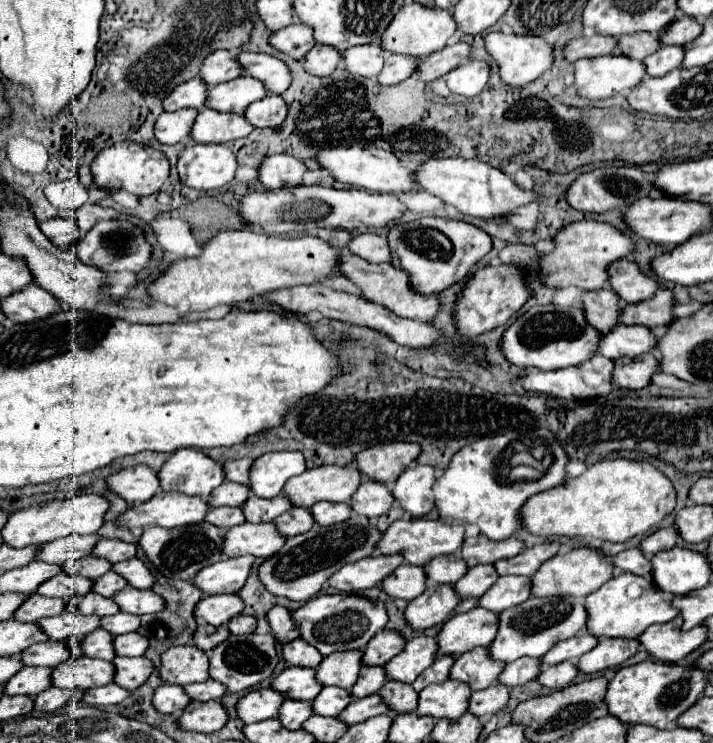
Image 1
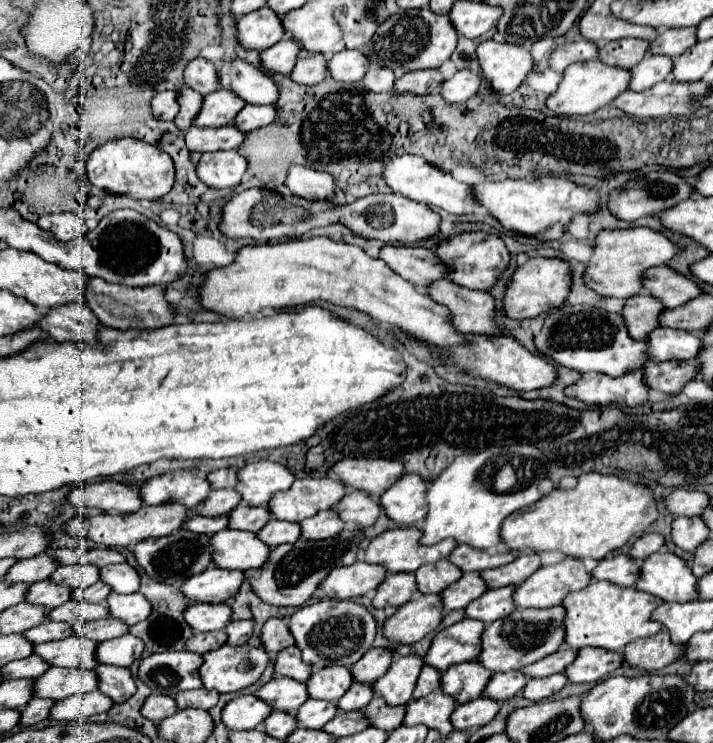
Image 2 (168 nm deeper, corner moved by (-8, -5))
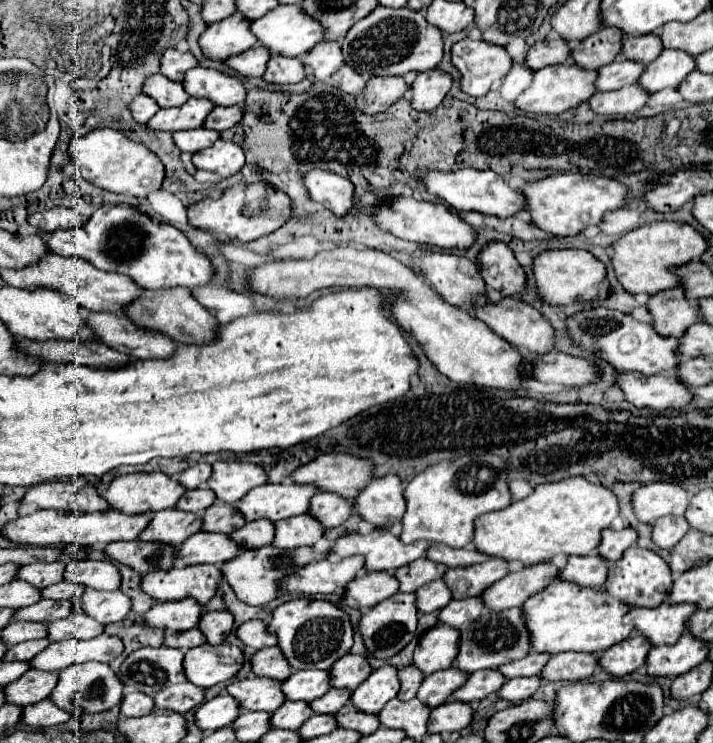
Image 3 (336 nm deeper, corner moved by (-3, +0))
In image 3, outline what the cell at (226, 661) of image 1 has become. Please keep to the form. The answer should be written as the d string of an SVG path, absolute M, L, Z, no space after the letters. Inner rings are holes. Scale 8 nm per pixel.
M221 643L221 645L199 645L187 651L183 667L185 675L193 685L213 687L217 683L231 681L237 671L243 667L245 655L239 647Z

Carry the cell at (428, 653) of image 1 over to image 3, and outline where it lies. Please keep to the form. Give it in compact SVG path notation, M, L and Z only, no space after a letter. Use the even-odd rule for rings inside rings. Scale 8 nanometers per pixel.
M383 665L375 669L351 695L351 703L365 713L379 713L389 699L399 693L399 669L395 665Z

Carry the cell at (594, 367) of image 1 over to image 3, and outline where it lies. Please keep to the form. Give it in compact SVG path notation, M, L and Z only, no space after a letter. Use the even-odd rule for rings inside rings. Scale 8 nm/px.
M619 373L615 385L623 391L625 401L639 409L683 409L691 401L691 389L679 383L673 375L639 375Z

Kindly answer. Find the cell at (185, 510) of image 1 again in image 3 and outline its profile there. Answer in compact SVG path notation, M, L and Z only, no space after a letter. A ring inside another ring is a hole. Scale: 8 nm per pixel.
M115 509L111 511L99 511L99 513L69 513L69 511L37 511L25 517L15 519L13 523L5 525L1 529L7 539L15 543L25 543L25 545L59 545L59 543L75 543L75 545L107 545L111 541L131 541L137 539L143 527L151 521L151 513L147 515L123 515Z

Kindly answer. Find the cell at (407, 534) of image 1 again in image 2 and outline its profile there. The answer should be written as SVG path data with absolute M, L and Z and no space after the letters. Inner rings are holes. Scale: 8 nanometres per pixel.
M396 528L370 540L366 548L366 562L380 564L388 572L414 572L422 564L434 564L448 558L454 546L456 542L452 540L422 546L418 528Z

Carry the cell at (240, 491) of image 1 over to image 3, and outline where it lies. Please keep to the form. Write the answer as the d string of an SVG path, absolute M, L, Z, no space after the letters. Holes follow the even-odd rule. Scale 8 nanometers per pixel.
M199 487L199 489L193 489L193 491L187 491L179 503L177 503L177 509L181 511L191 511L191 513L199 513L199 511L205 511L207 507L211 507L215 503L215 493L207 487Z

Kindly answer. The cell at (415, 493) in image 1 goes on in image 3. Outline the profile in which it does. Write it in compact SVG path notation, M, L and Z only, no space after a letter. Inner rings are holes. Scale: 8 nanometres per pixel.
M385 475L373 479L355 499L355 513L359 513L365 521L375 527L389 525L391 521L401 521L403 511L407 507L407 499L403 499L405 483L397 475Z

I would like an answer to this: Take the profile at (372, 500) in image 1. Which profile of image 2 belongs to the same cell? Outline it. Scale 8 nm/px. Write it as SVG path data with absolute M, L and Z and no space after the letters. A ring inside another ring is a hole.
M348 490L334 506L332 510L340 516L340 520L348 524L356 524L360 528L372 526L380 514L378 500L372 500L372 496L364 496L364 492Z

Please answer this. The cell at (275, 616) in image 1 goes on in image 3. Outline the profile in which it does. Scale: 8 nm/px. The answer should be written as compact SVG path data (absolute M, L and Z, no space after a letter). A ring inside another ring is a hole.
M247 621L243 623L239 629L237 629L237 635L239 639L249 645L249 647L255 647L255 649L263 649L263 647L271 647L271 645L277 645L277 639L275 635L271 635L267 631L267 625L265 623L259 623L257 621Z

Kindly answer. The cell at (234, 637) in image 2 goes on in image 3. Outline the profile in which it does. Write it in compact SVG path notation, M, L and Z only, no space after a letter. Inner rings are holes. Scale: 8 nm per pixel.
M205 611L199 621L199 629L207 637L207 643L219 645L233 631L233 621L235 619L231 619L227 611Z

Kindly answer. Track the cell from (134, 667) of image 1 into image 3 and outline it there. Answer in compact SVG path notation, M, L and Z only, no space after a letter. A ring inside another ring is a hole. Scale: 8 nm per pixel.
M77 663L59 671L59 683L51 693L51 699L61 709L71 711L71 703L83 713L97 713L115 707L123 697L123 685L117 679L115 671L107 663Z

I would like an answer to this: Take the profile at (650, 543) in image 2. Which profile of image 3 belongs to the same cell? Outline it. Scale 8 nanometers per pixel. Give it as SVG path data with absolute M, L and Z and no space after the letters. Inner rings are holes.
M605 529L603 531L603 541L599 545L599 555L603 555L605 559L609 561L617 561L623 557L623 553L635 545L639 539L639 533L635 529L621 529L621 531L615 531L615 529Z

